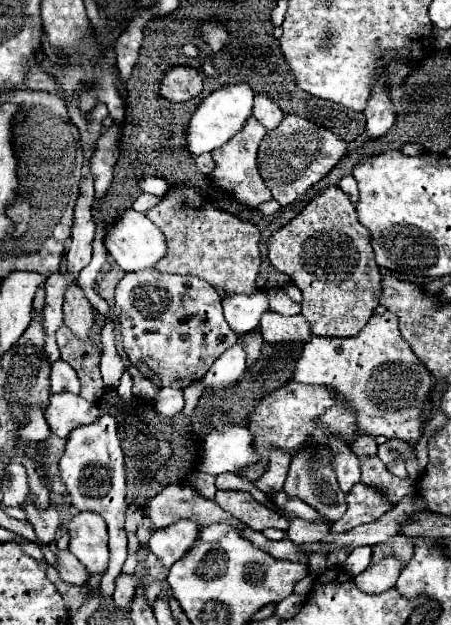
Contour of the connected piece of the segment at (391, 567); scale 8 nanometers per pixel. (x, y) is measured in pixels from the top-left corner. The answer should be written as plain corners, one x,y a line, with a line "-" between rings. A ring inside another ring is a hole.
387,556
383,562
375,562
365,572
361,572
355,578
355,584
367,594
381,594
395,586
403,568
403,562
399,562
395,556

